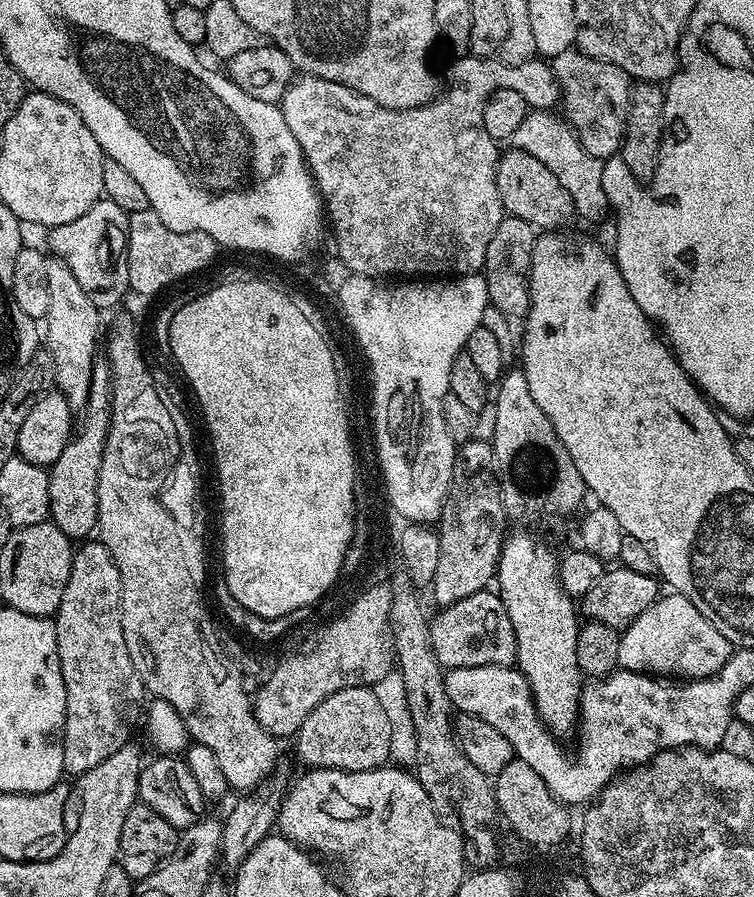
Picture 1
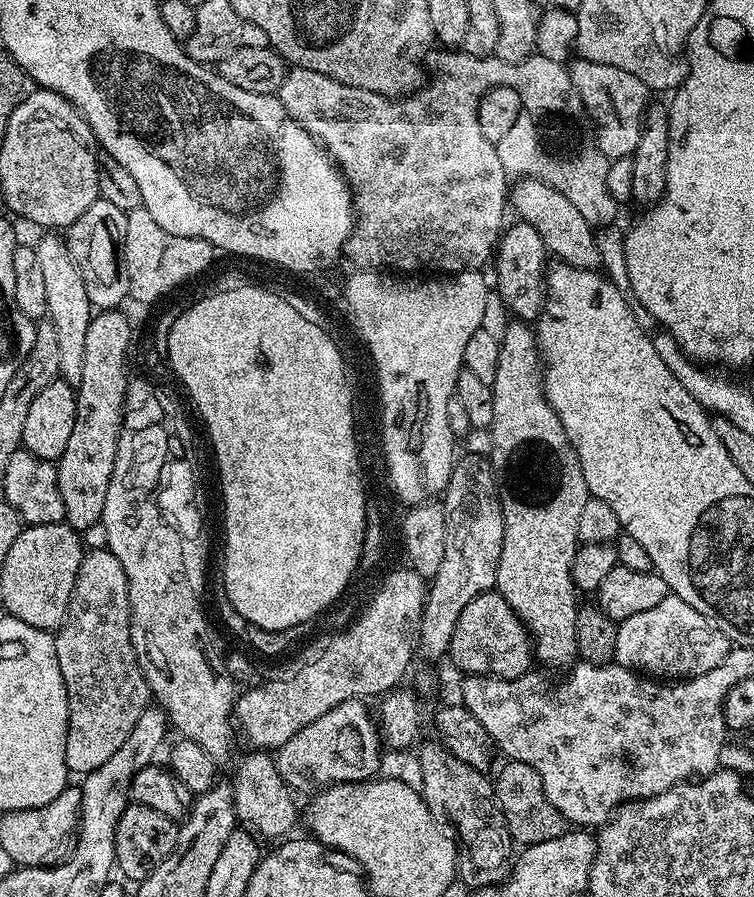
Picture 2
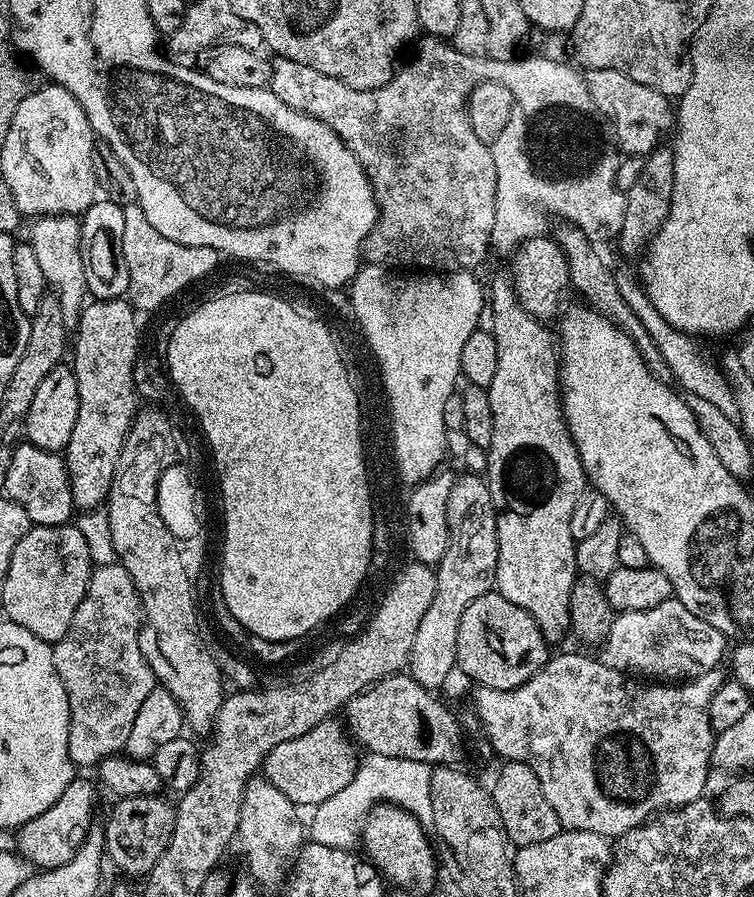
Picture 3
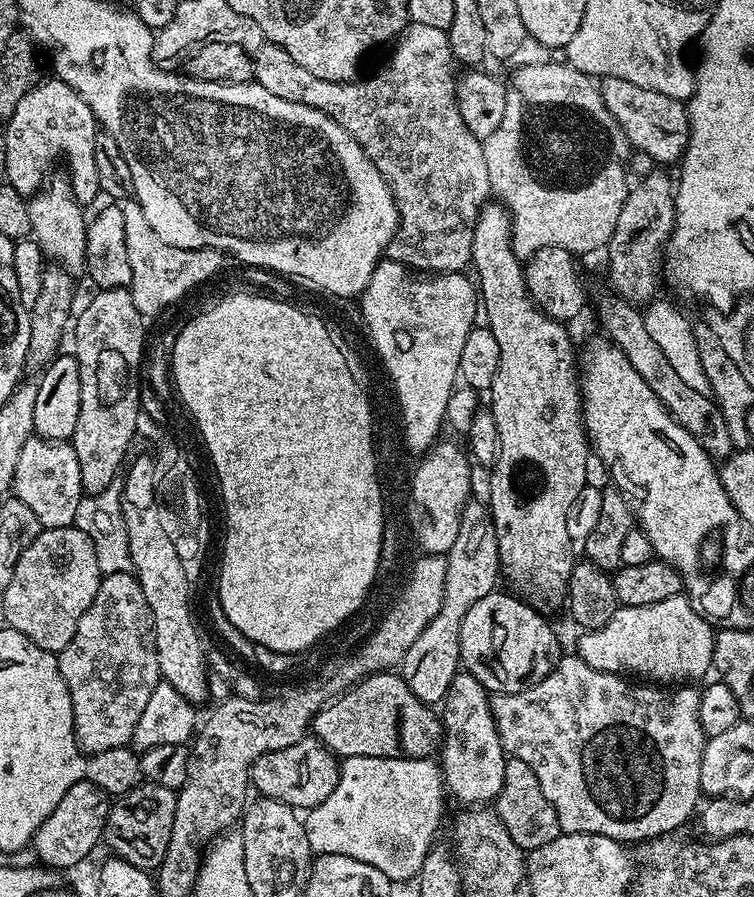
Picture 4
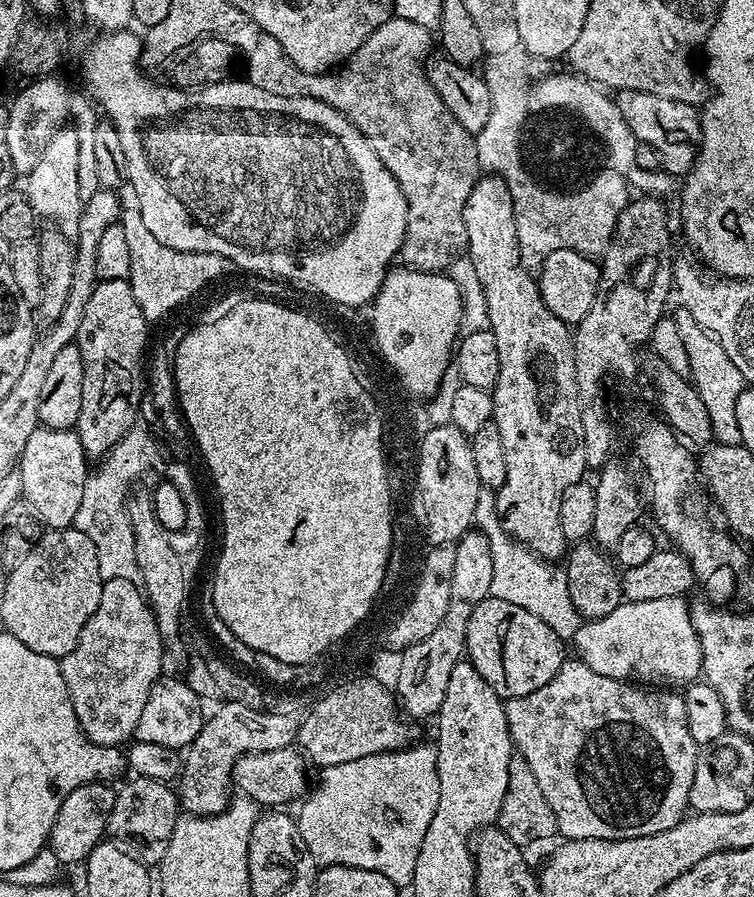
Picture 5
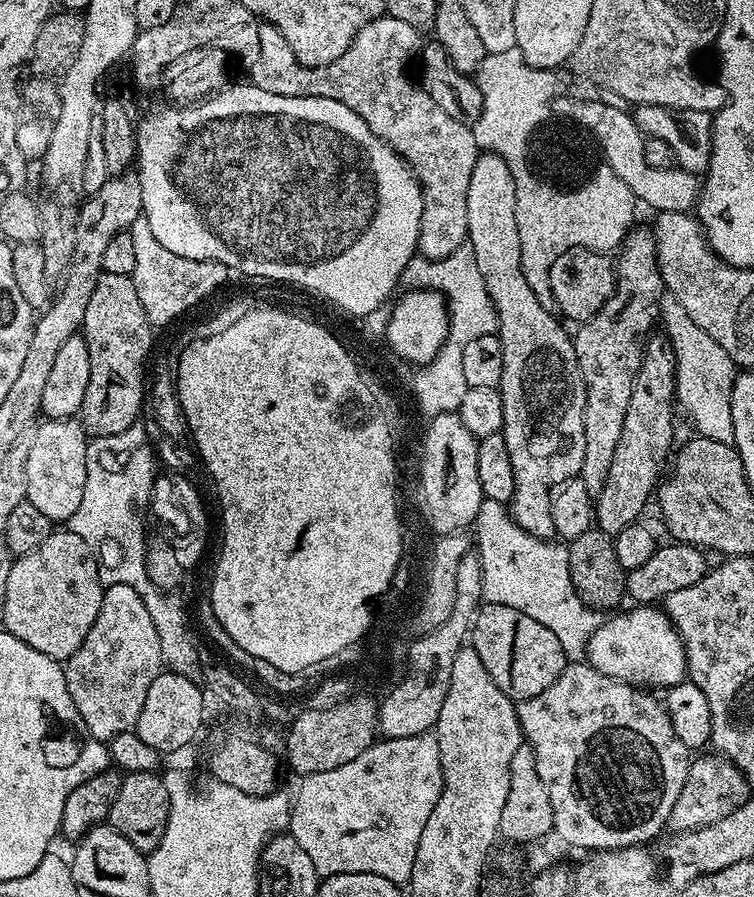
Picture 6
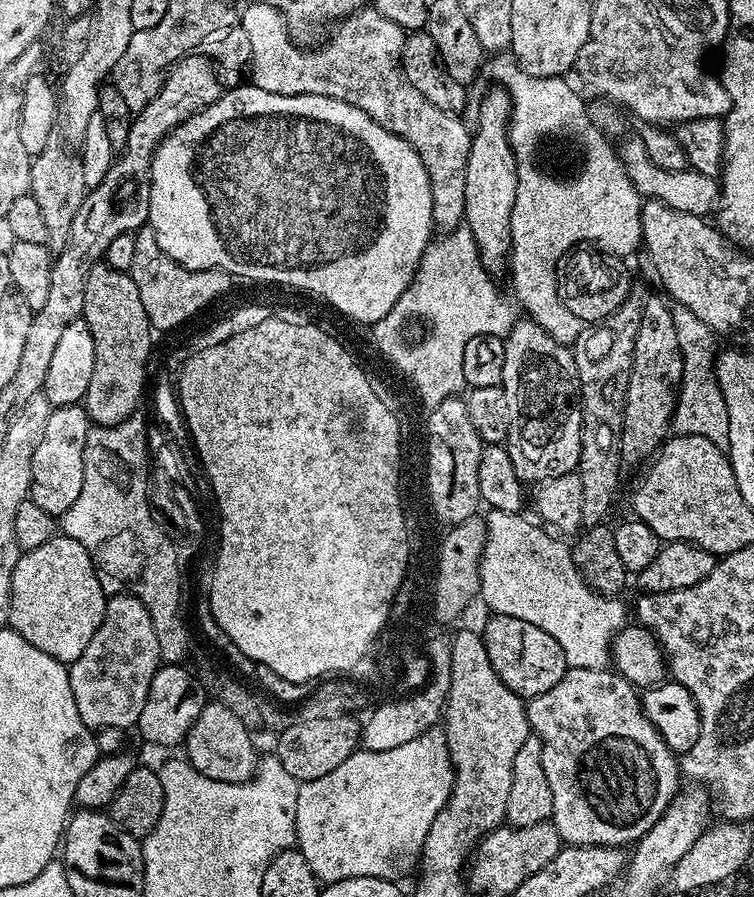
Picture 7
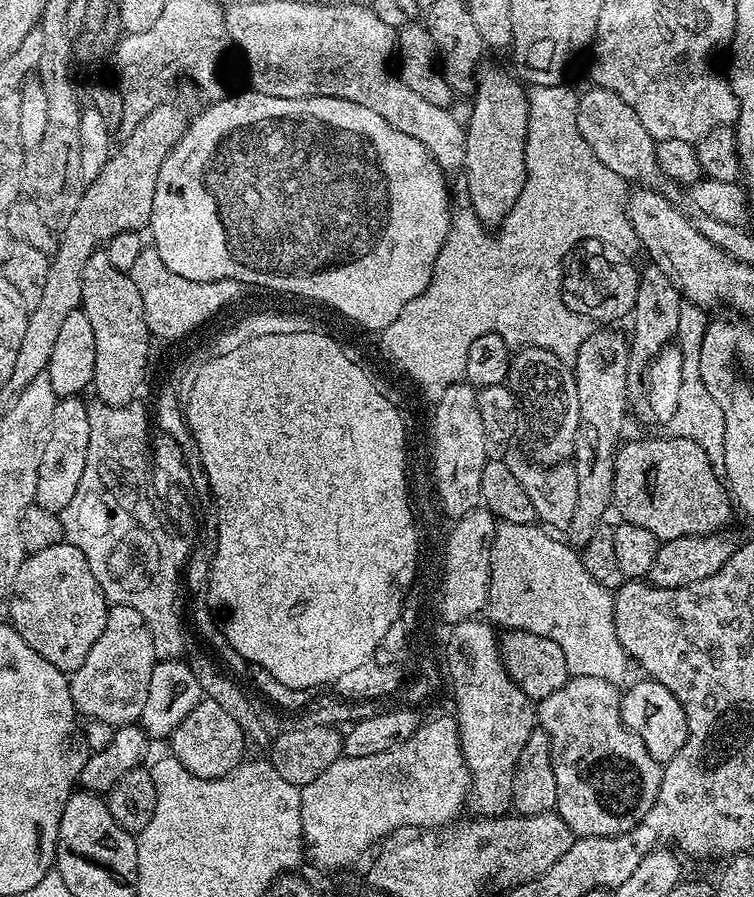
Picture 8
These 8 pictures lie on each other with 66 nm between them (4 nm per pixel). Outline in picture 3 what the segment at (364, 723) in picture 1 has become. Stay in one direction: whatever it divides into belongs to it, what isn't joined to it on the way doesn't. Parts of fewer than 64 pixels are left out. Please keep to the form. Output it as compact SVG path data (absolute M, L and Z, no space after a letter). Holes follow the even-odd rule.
M329 718L314 726L314 730L306 730L306 734L274 746L264 758L262 775L297 806L315 806L326 802L326 798L334 798L342 786L350 786L350 778L354 778L358 767L356 750L357 745L350 739L345 725Z

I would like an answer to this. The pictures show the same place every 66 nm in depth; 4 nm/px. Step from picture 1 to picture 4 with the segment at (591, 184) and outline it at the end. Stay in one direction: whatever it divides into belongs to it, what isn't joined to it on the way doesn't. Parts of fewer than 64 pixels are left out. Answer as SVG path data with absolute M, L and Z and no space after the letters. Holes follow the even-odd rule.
M512 100L512 104L506 104L502 126L482 142L492 192L500 192L499 199L512 218L516 257L527 262L535 252L551 244L567 248L573 254L603 249L610 234L614 234L618 214L622 214L622 202L628 197L630 179L626 168L608 168L608 172L604 172L592 188L584 188L584 192L544 192L544 188L536 188L536 184L528 180L528 172L520 168L520 156L516 156L516 119L519 116L520 108L516 108L516 100Z

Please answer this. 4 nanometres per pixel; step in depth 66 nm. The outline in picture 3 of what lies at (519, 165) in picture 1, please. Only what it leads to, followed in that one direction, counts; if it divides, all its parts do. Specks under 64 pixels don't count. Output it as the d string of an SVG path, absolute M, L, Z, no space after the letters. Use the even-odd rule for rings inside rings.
M571 222L561 223L561 228L554 232L554 239L560 245L560 249L564 251L564 256L568 260L568 279L571 287L576 288L585 296L587 303L600 312L607 320L613 320L624 333L638 346L638 350L642 354L642 358L646 362L646 366L653 372L657 378L662 381L669 379L669 370L666 362L663 361L662 354L659 353L654 340L647 334L646 329L639 322L637 315L626 304L618 292L618 282L615 281L616 273L612 268L608 269L604 265L604 260L600 256L596 256L593 241L588 239L586 233L581 228L577 228Z

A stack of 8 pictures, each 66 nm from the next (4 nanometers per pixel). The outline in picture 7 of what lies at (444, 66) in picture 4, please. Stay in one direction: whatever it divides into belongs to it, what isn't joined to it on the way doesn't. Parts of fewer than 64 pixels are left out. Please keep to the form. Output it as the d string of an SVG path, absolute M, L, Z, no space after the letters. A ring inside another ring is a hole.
M256 2L248 9L240 12L240 25L246 30L246 38L250 38L250 50L252 58L251 83L262 90L270 90L270 94L282 94L283 96L325 96L326 98L338 98L342 102L350 102L350 106L358 106L378 126L398 134L422 158L422 166L426 166L430 178L430 190L432 191L432 222L435 231L440 234L453 232L455 228L464 224L464 207L466 206L466 162L472 145L472 132L460 121L461 117L455 112L438 110L406 82L404 70L400 66L400 56L404 50L406 33L403 28L394 26L378 10L365 6L354 15L347 17L343 22L335 25L336 33L325 42L321 48L299 48L292 41L293 33L281 12L266 6L263 2Z

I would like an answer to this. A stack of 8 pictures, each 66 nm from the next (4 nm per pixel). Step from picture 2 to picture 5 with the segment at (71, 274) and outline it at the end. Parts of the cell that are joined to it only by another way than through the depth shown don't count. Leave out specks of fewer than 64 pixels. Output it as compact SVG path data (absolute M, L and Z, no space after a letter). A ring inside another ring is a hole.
M75 127L59 128L46 142L46 150L42 150L42 158L34 165L34 170L26 174L28 188L26 195L30 206L41 221L55 226L64 236L75 238L78 234L80 214L84 211L84 200L80 197L78 182L78 166L80 165L80 138Z

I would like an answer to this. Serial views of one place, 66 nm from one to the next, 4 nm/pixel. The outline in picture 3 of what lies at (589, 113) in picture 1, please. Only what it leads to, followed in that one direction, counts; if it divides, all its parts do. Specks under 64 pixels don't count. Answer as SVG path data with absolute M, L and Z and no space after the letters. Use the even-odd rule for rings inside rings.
M587 69L583 73L586 95L594 98L594 106L610 122L610 131L615 139L617 149L625 157L643 158L653 152L661 143L664 135L674 128L674 104L669 97L658 90L650 90L650 86L642 86L642 82L634 82L622 70Z

